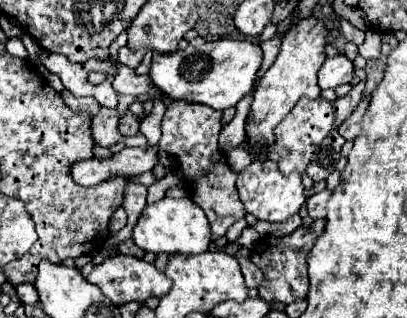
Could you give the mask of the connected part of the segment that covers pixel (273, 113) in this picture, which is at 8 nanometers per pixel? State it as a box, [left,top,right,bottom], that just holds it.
[245,18,329,160]

